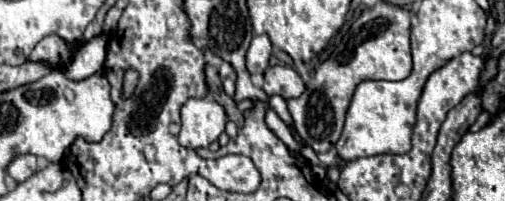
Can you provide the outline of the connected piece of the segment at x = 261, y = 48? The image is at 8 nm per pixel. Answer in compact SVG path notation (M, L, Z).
M255 36L249 50L247 50L247 70L251 74L265 72L269 66L269 56L271 56L271 42L267 36Z

